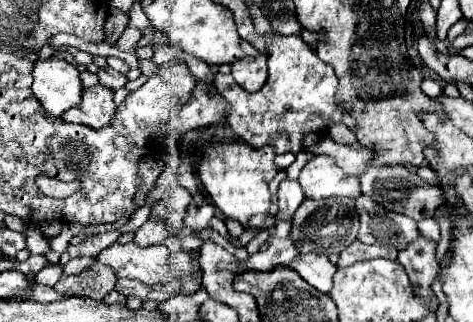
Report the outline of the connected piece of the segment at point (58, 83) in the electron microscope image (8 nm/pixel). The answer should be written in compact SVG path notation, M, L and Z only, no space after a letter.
M47 59L35 65L31 89L49 115L61 117L67 109L81 103L83 83L75 65L65 59Z

